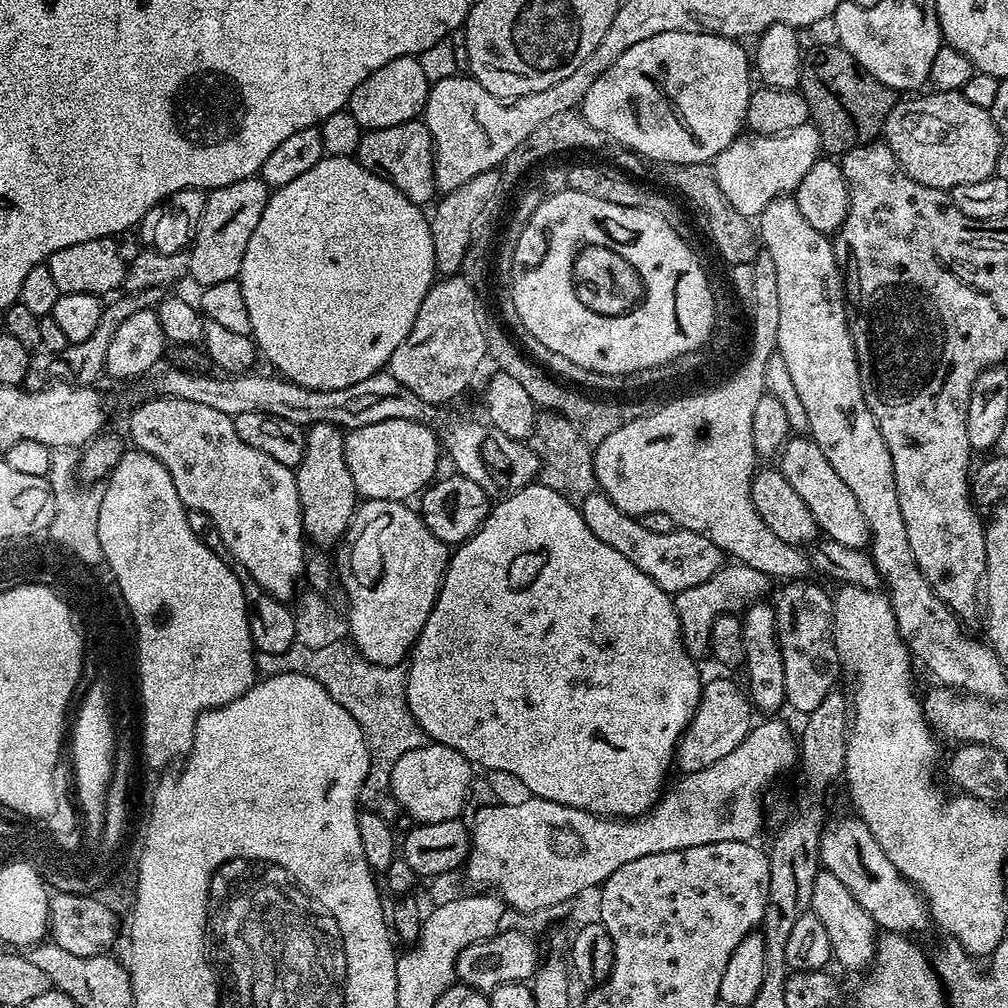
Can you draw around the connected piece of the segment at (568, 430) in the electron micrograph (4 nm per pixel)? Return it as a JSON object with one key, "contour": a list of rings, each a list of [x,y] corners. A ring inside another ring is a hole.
{"contour":[[[539,411],[535,428],[528,443],[541,460],[540,480],[568,500],[578,502],[597,489],[596,471],[593,468],[593,449],[585,443],[573,424],[560,413]]]}

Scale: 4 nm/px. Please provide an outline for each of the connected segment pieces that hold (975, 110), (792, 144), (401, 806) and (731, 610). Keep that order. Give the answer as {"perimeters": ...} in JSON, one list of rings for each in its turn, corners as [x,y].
{"perimeters":[[[[960,92],[929,93],[917,100],[901,99],[884,123],[883,139],[902,170],[914,182],[945,190],[995,175],[1004,138],[993,122],[991,111],[966,102]]],[[[809,122],[777,136],[737,136],[726,150],[716,155],[712,172],[716,175],[718,190],[726,194],[726,202],[730,202],[738,214],[756,218],[775,196],[795,193],[798,182],[806,178],[806,170],[821,156],[820,131]]],[[[428,742],[422,748],[402,754],[402,758],[394,762],[387,791],[399,811],[416,824],[455,820],[461,815],[464,799],[469,799],[470,785],[474,779],[472,772],[473,765],[458,750],[445,744]]],[[[739,562],[725,563],[706,582],[698,582],[698,586],[690,586],[690,590],[682,590],[675,593],[674,603],[678,614],[678,626],[680,627],[680,640],[684,643],[684,649],[693,660],[703,661],[703,656],[709,655],[708,643],[710,642],[710,626],[714,626],[714,618],[721,614],[740,614],[747,609],[748,605],[755,604],[761,599],[760,596],[767,590],[770,578],[762,570],[754,570],[754,566],[746,566]]]]}

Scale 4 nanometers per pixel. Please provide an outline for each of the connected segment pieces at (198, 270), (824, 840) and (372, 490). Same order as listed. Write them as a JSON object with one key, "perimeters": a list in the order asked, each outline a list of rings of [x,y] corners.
{"perimeters":[[[[259,178],[234,182],[207,193],[208,201],[200,226],[194,233],[188,252],[188,276],[196,279],[201,289],[214,286],[214,282],[226,282],[239,277],[250,234],[254,234],[254,229],[258,227],[258,218],[262,218],[262,210],[266,210],[269,195],[268,185]]],[[[849,814],[845,820],[836,820],[833,824],[831,821],[825,827],[820,835],[820,862],[838,882],[842,882],[842,886],[846,886],[846,890],[850,890],[850,894],[854,894],[854,902],[872,915],[872,920],[881,929],[916,934],[912,932],[924,932],[928,924],[930,928],[928,906],[923,896],[896,869],[894,862],[886,858],[874,834],[870,834],[864,821],[855,815]]],[[[391,420],[390,422],[374,422],[374,426],[353,428],[345,435],[344,453],[346,466],[350,470],[350,478],[354,478],[357,493],[364,500],[399,500],[411,501],[411,496],[423,493],[429,484],[437,479],[436,467],[442,458],[442,445],[435,431],[424,423],[408,420]]]]}

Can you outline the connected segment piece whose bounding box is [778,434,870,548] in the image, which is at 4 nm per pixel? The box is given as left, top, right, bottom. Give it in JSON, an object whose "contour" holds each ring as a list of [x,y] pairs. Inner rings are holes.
{"contour":[[[804,434],[793,435],[779,453],[779,460],[779,472],[786,478],[786,482],[790,482],[790,486],[794,486],[794,492],[806,502],[806,506],[810,506],[819,531],[827,539],[851,548],[864,548],[869,543],[868,523],[850,486],[838,478],[826,454],[822,454],[812,439]]]}

